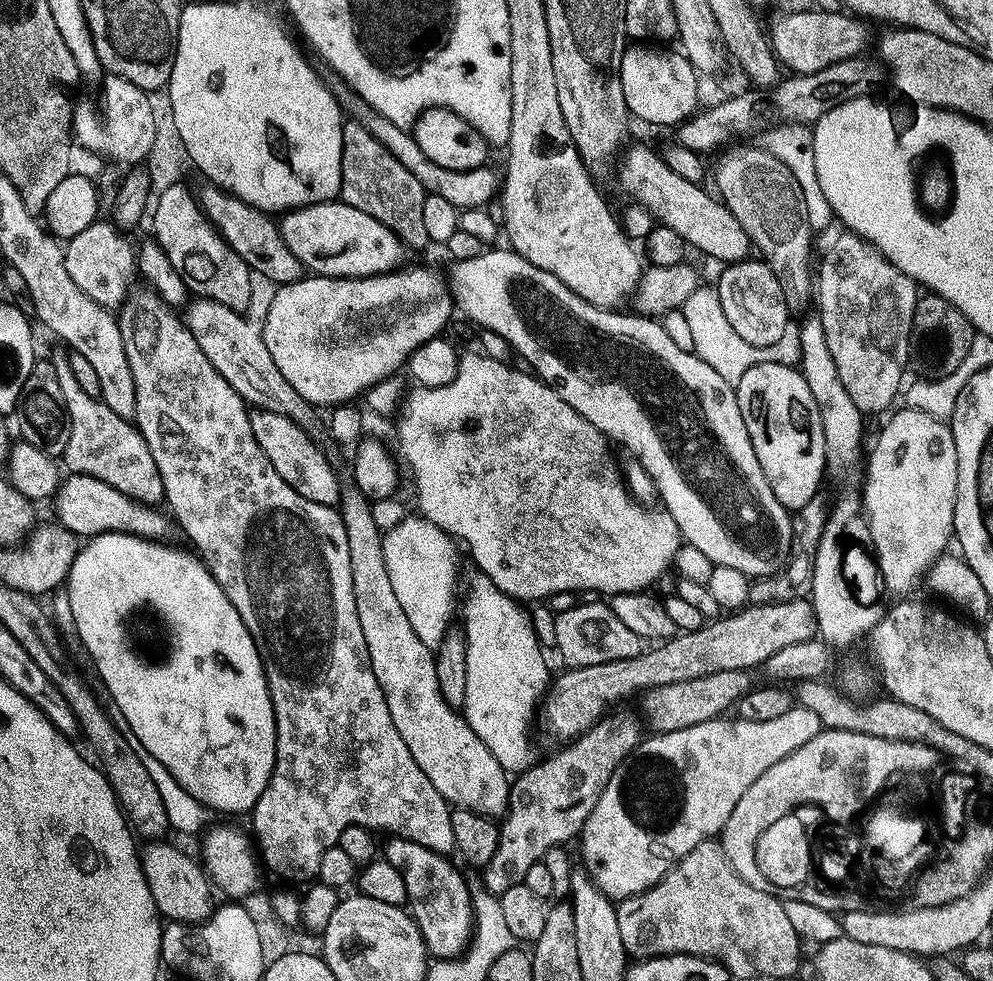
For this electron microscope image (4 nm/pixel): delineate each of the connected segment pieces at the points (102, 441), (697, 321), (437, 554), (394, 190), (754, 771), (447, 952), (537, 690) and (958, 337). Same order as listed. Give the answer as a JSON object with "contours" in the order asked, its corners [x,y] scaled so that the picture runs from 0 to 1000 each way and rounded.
{"contours":[[[[57,366],[55,373],[70,430],[70,451],[66,451],[62,466],[63,472],[68,472],[67,480],[99,487],[140,514],[160,515],[165,510],[163,483],[159,483],[155,463],[151,463],[151,455],[147,455],[140,436],[120,425],[101,406],[83,402],[83,393],[75,386],[75,377],[70,377],[67,366]]],[[[720,293],[701,294],[699,300],[695,300],[695,304],[691,304],[687,321],[689,321],[689,330],[693,333],[693,343],[697,346],[696,358],[705,363],[707,369],[711,369],[711,373],[723,377],[723,381],[727,381],[727,385],[731,385],[733,391],[741,392],[747,385],[747,381],[751,381],[751,377],[755,377],[755,373],[763,373],[767,369],[799,373],[806,370],[805,329],[796,328],[792,332],[791,338],[788,339],[788,345],[783,345],[783,349],[779,349],[775,353],[759,353],[755,349],[751,349],[751,345],[739,340],[739,332],[735,332],[735,328],[731,328],[731,320],[727,320],[727,308],[723,308]]],[[[422,524],[408,525],[407,530],[401,532],[401,536],[390,539],[386,547],[389,585],[393,587],[393,597],[397,599],[405,622],[409,622],[409,630],[413,630],[413,638],[417,638],[417,646],[421,646],[427,656],[442,657],[444,650],[452,643],[451,627],[455,624],[455,611],[459,608],[460,556],[456,547]]],[[[350,122],[344,133],[344,186],[341,203],[356,210],[356,214],[366,214],[373,222],[381,222],[407,248],[408,254],[432,252],[433,246],[427,233],[425,206],[428,202],[425,186],[373,137],[361,124]]],[[[799,720],[796,724],[792,724],[792,728],[787,728],[783,732],[775,732],[775,736],[755,736],[754,734],[746,734],[744,732],[733,733],[722,732],[715,736],[691,740],[687,744],[654,749],[654,754],[652,751],[648,755],[647,760],[638,764],[620,782],[618,789],[614,793],[614,797],[610,797],[610,805],[606,805],[606,813],[602,813],[602,818],[598,822],[594,834],[589,838],[588,846],[582,853],[582,861],[584,860],[585,866],[588,867],[587,884],[593,893],[595,893],[597,900],[617,918],[623,919],[632,913],[644,913],[652,905],[658,905],[663,898],[669,896],[685,880],[687,874],[695,871],[695,866],[699,866],[699,862],[703,862],[709,856],[718,855],[718,853],[729,845],[731,834],[735,834],[735,826],[739,826],[739,822],[743,822],[743,813],[747,813],[747,809],[751,809],[751,805],[755,802],[755,797],[759,797],[759,793],[767,793],[767,789],[771,789],[771,785],[775,785],[775,781],[779,781],[779,777],[792,773],[792,769],[804,765],[804,760],[816,756],[816,752],[820,752],[828,745],[824,728],[820,728],[820,724],[812,724],[805,720]]],[[[395,854],[390,857],[392,860],[388,862],[385,869],[386,876],[393,879],[393,883],[397,883],[397,887],[401,887],[401,891],[405,891],[405,899],[409,899],[409,911],[411,916],[409,918],[410,929],[413,931],[416,940],[420,942],[421,948],[427,957],[427,962],[430,966],[430,973],[435,977],[454,977],[462,973],[471,964],[471,959],[475,956],[475,948],[477,945],[477,927],[475,925],[475,909],[471,901],[467,898],[467,893],[454,880],[456,879],[450,873],[443,873],[437,866],[429,866],[429,862],[421,862],[421,858],[413,858],[412,856],[405,856],[402,854]]],[[[479,585],[475,591],[475,600],[471,603],[471,613],[467,616],[467,642],[465,649],[469,669],[469,707],[465,729],[471,739],[481,748],[481,752],[491,761],[493,769],[503,777],[509,788],[523,789],[541,778],[542,770],[536,764],[536,754],[532,745],[536,742],[536,729],[541,729],[542,719],[547,715],[553,700],[552,677],[544,666],[544,656],[540,653],[540,644],[532,637],[523,615],[504,603],[485,585]]],[[[942,300],[927,301],[920,312],[920,324],[914,341],[917,370],[922,370],[926,381],[935,385],[958,381],[969,370],[969,365],[973,365],[973,357],[984,340],[965,312]]]]}

